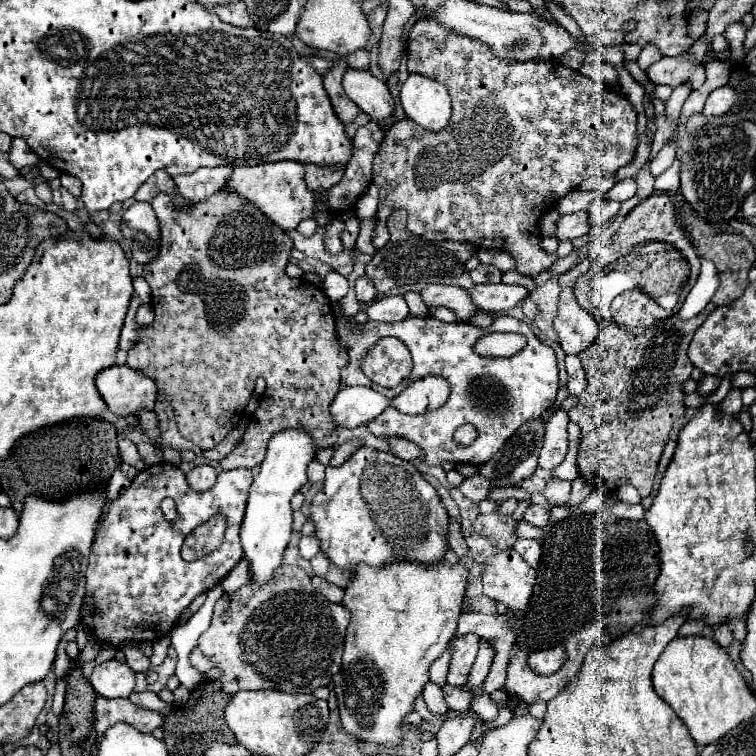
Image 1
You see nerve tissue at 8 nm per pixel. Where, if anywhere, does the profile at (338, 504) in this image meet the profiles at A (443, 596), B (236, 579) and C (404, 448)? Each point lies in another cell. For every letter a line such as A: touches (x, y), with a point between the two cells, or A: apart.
A: touches (395, 563)
B: apart
C: touches (400, 458)

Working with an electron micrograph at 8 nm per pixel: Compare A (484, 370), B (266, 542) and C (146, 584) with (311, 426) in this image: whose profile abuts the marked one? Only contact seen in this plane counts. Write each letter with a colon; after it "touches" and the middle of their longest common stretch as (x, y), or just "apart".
A: touches (341, 347)
B: touches (286, 429)
C: touches (237, 468)

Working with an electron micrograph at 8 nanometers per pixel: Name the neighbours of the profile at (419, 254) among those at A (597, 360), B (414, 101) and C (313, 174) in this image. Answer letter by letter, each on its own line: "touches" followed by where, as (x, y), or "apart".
A: apart
B: apart
C: apart

